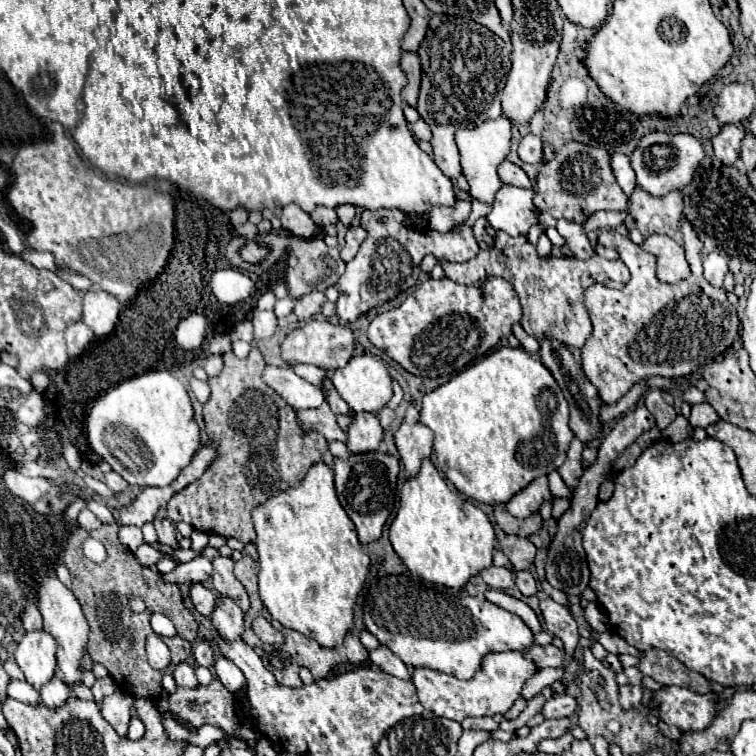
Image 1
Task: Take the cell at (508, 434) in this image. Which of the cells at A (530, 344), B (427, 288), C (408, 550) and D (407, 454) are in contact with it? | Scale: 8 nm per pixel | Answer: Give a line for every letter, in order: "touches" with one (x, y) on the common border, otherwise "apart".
A: touches (529, 352)
B: touches (471, 364)
C: touches (452, 485)
D: touches (431, 431)

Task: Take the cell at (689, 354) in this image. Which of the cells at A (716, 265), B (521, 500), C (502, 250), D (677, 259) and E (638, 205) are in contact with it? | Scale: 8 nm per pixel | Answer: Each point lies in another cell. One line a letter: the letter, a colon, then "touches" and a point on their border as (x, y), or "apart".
A: touches (705, 276)
B: apart
C: touches (588, 311)
D: touches (656, 264)
E: touches (681, 230)

